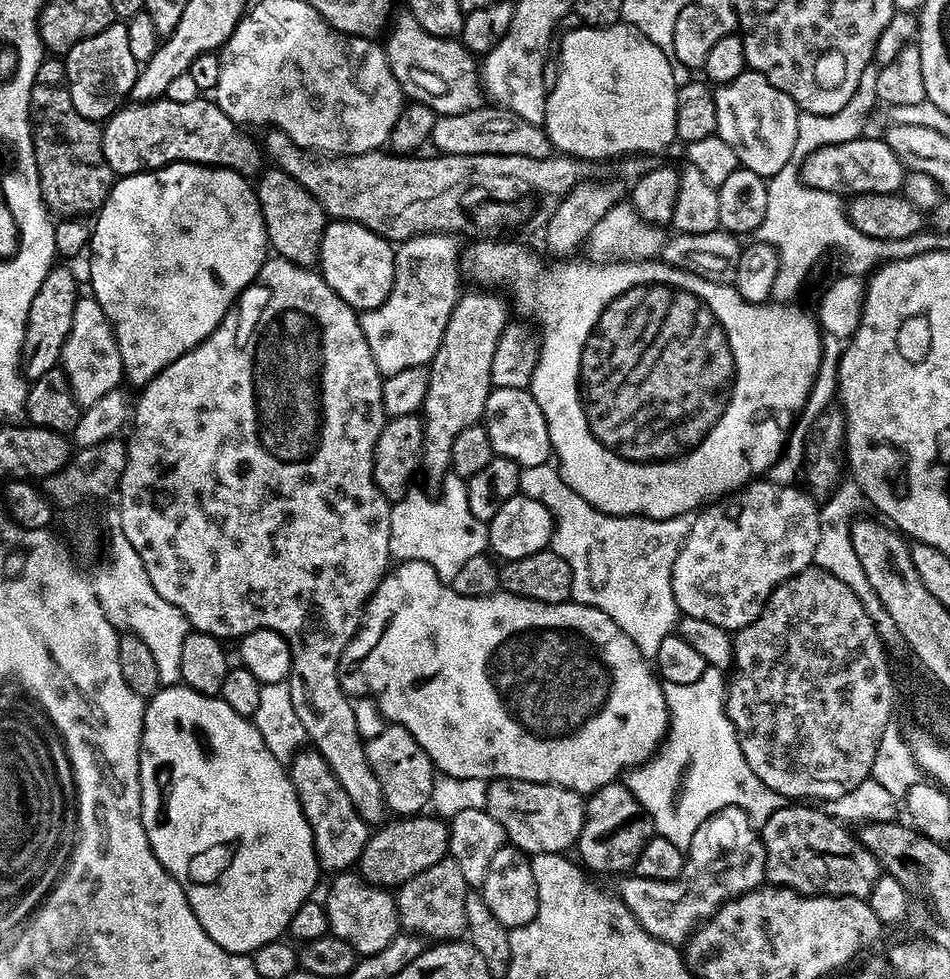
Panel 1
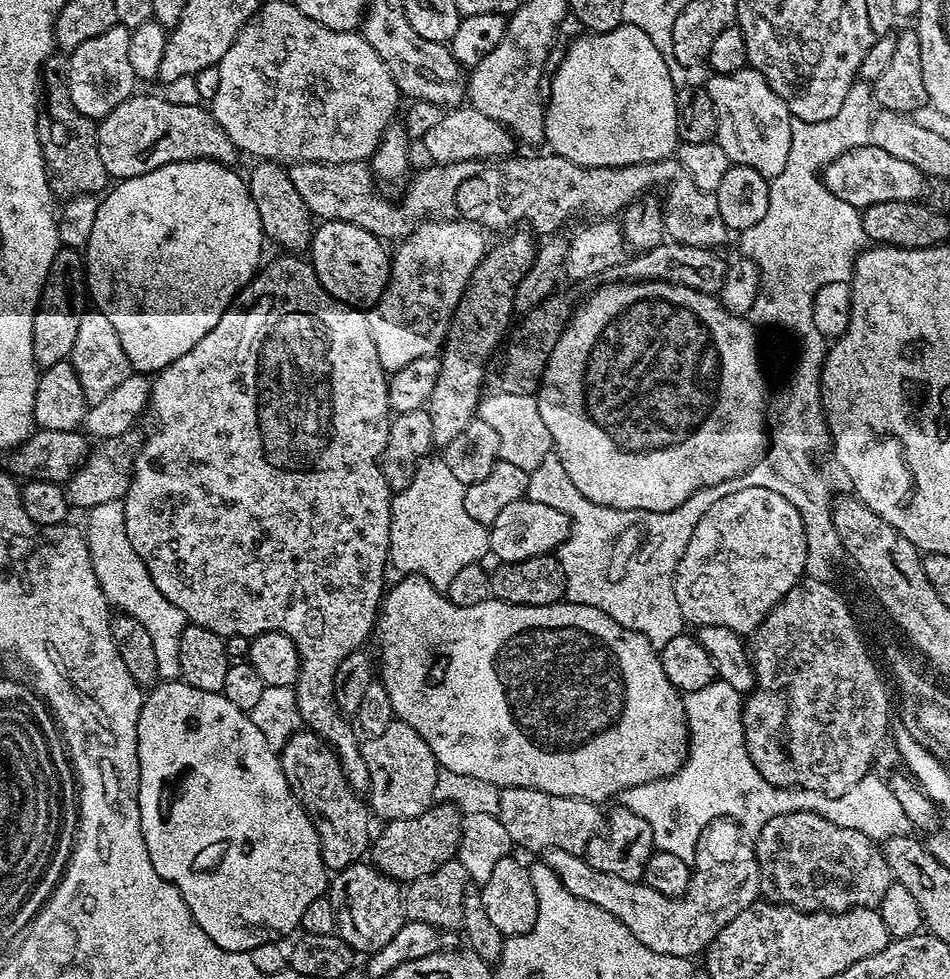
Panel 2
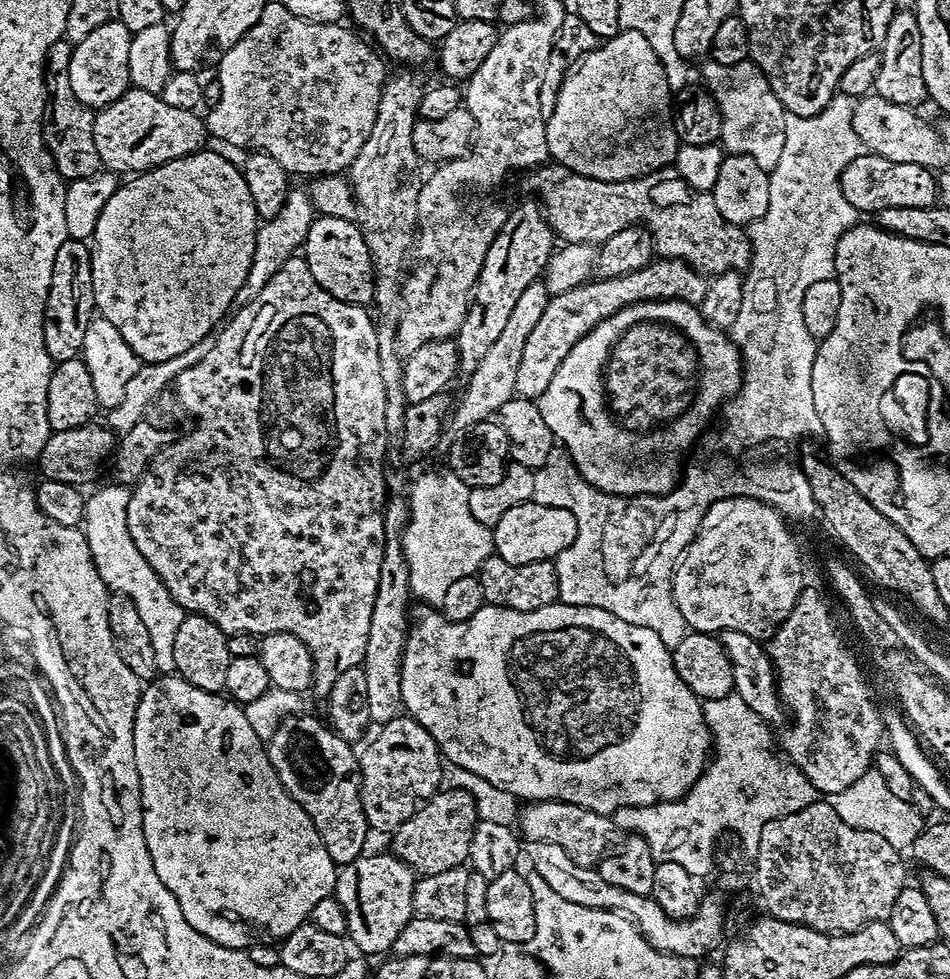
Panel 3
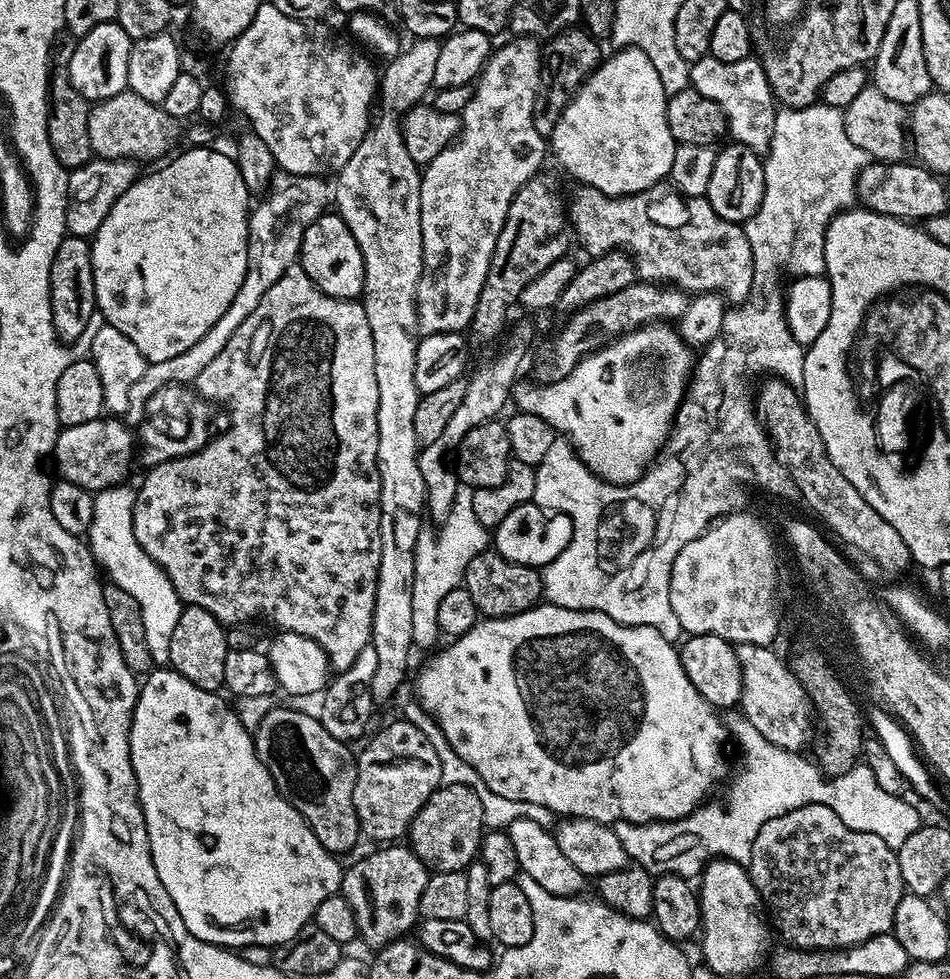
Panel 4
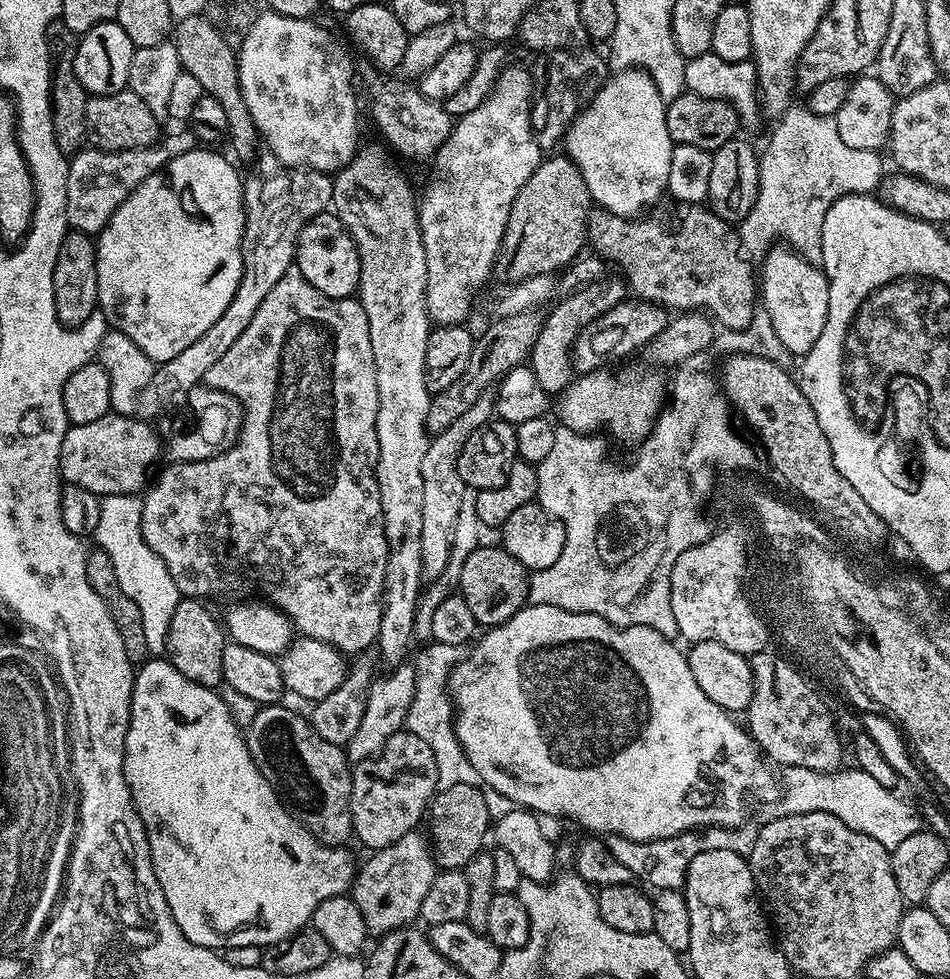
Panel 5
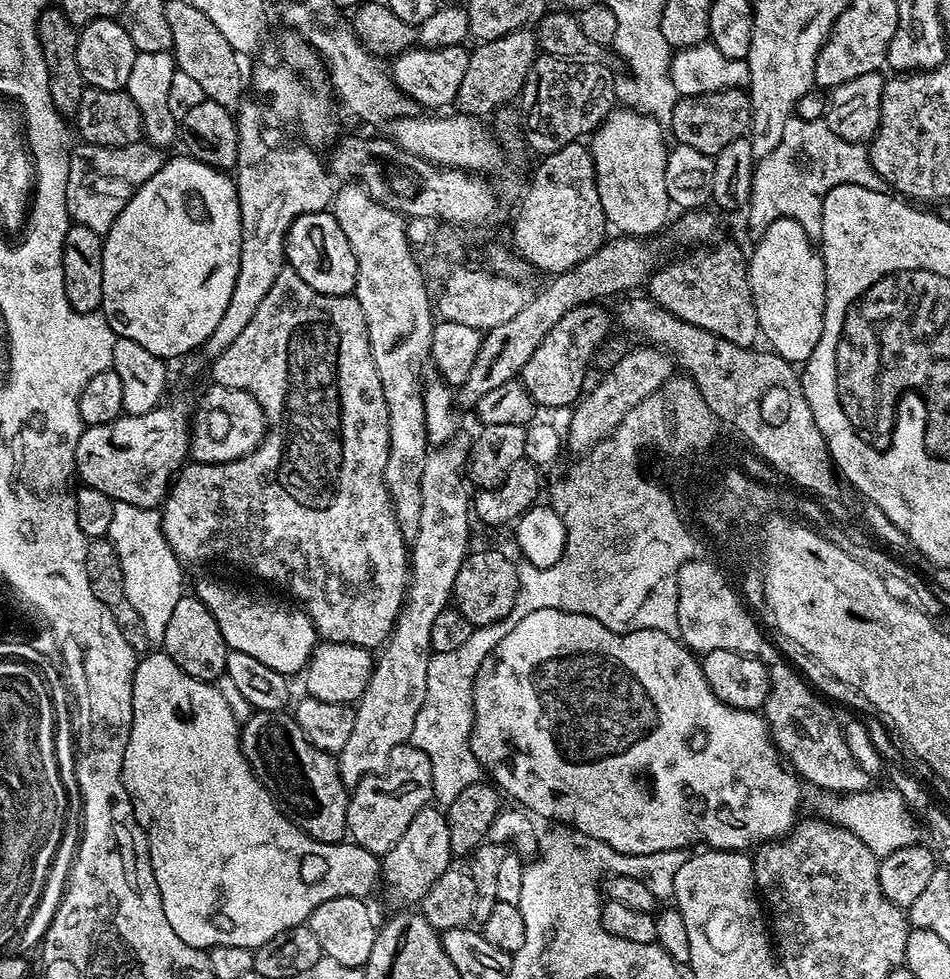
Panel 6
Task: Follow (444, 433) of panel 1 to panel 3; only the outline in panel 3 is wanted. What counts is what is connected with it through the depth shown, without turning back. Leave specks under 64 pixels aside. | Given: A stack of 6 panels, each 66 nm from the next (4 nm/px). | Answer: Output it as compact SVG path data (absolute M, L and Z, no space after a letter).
M528 198L525 204L518 205L513 212L505 215L504 225L498 230L494 242L490 242L490 250L486 250L482 270L472 291L472 303L468 305L466 318L454 337L461 373L478 370L478 362L482 362L502 330L506 330L506 321L514 311L518 298L522 298L522 290L543 277L544 267L554 251L552 240L554 233L548 224L548 217L535 199Z

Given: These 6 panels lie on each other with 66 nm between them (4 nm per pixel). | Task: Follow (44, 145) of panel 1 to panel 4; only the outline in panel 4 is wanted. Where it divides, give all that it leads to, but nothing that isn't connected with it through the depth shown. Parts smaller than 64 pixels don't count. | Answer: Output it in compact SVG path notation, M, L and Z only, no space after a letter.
M67 31L59 32L52 39L50 53L50 76L48 85L48 133L50 134L50 146L62 162L62 166L69 170L80 168L86 162L94 159L94 153L90 146L90 122L88 121L88 109L90 102L68 80L70 78L70 58L74 58L77 37Z

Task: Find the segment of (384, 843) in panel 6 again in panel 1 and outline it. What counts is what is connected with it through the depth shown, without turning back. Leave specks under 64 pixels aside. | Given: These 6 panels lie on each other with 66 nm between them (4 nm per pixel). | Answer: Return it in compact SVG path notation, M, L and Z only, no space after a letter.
M388 724L382 730L382 734L378 734L378 738L365 743L364 749L366 758L378 778L378 786L382 786L389 813L403 818L423 813L429 807L434 779L432 760L426 754L426 750L418 746L410 730L397 724Z

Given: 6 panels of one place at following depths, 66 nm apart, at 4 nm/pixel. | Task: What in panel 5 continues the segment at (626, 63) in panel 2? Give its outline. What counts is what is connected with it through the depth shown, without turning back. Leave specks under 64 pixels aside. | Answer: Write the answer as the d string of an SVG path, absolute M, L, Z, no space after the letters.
M627 68L609 77L595 98L572 121L564 139L565 153L575 162L586 178L588 193L603 211L616 216L636 218L656 199L665 195L670 178L670 154L674 143L666 127L666 101L658 94L658 88L643 69Z

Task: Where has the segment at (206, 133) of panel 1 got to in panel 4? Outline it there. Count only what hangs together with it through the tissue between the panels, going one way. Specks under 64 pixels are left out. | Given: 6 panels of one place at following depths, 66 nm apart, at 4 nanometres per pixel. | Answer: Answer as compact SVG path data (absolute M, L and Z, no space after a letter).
M127 90L114 94L114 98L95 101L88 109L90 146L101 160L156 160L173 151L176 139L182 136L181 125L159 104L146 102L138 94Z

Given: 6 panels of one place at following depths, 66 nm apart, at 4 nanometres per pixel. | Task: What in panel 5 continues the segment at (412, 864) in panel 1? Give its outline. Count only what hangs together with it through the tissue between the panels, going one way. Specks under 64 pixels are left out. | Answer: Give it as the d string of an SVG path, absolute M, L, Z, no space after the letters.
M459 784L437 791L430 805L432 832L430 843L437 865L444 870L462 870L485 847L484 839L490 836L488 800L483 787Z

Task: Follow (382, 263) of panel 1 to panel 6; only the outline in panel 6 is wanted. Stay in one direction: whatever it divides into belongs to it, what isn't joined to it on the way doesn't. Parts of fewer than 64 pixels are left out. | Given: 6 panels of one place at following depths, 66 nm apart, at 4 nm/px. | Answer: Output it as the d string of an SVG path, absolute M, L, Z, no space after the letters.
M331 211L302 214L289 228L284 255L287 267L292 268L314 290L327 296L347 296L356 287L356 259L354 250L342 234Z

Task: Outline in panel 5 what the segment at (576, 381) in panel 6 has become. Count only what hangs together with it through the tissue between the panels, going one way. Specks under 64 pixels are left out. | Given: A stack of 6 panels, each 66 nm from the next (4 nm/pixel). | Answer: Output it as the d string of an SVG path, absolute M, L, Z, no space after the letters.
M619 275L611 276L596 280L593 284L587 284L585 288L579 288L577 292L567 293L562 298L564 300L551 305L552 313L544 316L538 342L534 342L530 357L530 367L539 391L559 394L572 383L574 379L572 347L576 345L578 334L590 322L606 314L606 310L614 310L614 306L618 306L629 295L630 289L627 283Z

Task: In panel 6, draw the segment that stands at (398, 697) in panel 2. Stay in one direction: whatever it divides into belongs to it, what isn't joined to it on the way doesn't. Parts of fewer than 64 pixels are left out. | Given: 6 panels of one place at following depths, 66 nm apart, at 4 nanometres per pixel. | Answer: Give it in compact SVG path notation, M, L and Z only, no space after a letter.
M573 612L526 614L525 620L512 629L512 635L498 642L487 660L482 662L472 697L472 753L474 758L478 758L481 769L493 776L491 783L502 790L505 797L513 796L520 803L517 805L523 806L529 813L552 820L548 822L571 826L581 836L598 838L611 851L625 858L662 850L688 850L693 846L707 846L721 852L752 850L768 843L770 838L783 837L797 823L796 811L800 808L802 781L787 763L782 762L763 715L730 708L716 697L706 682L700 660L677 637L664 636L658 630L634 630L630 634L611 632L602 626L602 622Z

